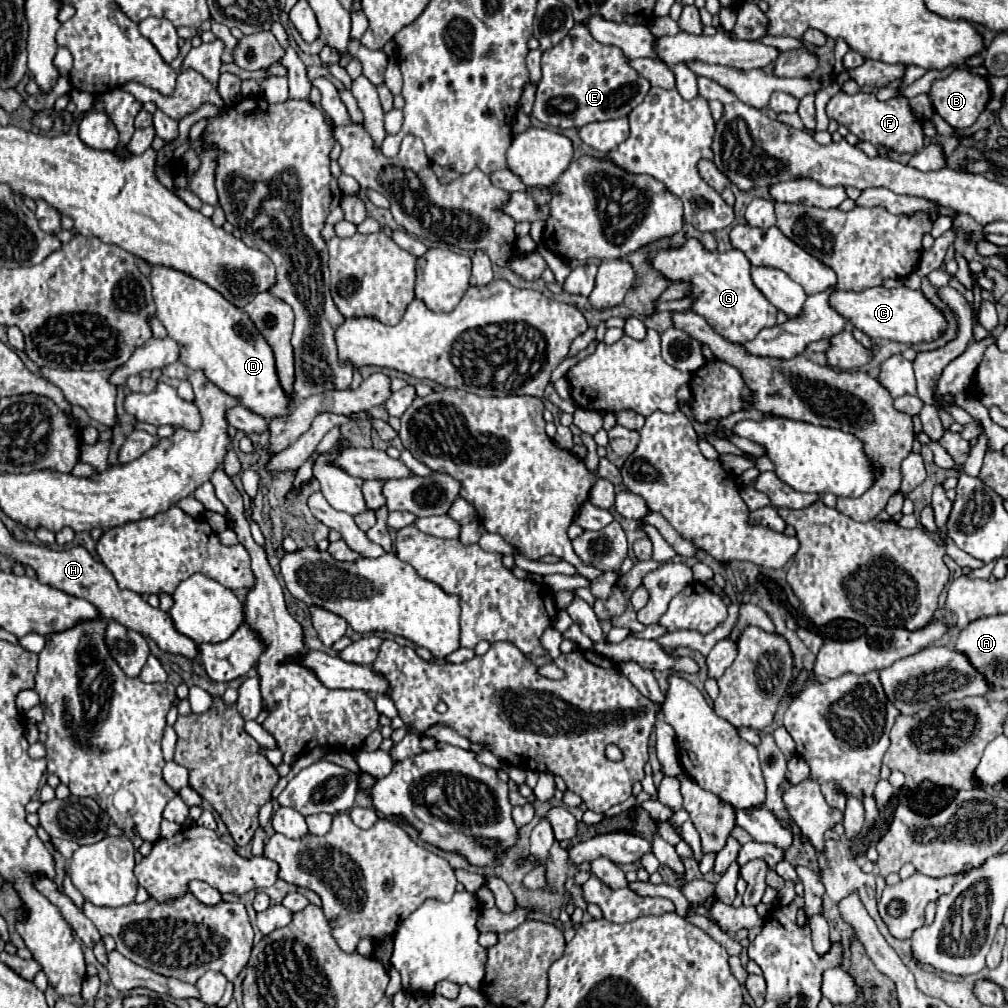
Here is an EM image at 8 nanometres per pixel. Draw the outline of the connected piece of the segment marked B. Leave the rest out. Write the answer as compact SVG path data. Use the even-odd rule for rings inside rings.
M955 70L951 72L947 78L935 80L929 92L935 112L953 128L969 128L975 124L977 116L985 110L987 102L991 100L991 88L989 88L989 80L977 74L971 74L967 70Z

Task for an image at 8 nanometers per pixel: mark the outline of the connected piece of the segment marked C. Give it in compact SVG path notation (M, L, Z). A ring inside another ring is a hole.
M883 286L869 288L865 292L843 292L835 290L831 294L833 308L851 320L853 326L863 330L873 340L893 340L901 344L919 344L919 342L933 342L941 334L947 332L947 316L941 308L937 308L921 290L911 290L907 286L899 286L887 290Z

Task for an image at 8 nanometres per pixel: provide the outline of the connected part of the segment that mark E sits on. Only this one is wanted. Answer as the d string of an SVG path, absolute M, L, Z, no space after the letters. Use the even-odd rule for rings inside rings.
M575 24L557 46L543 52L541 68L543 78L537 84L531 116L559 130L581 128L595 120L623 118L643 102L651 88L643 76L629 68L619 48L609 48L593 40L583 24Z

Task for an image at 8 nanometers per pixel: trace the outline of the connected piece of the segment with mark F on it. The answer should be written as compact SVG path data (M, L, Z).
M839 92L827 102L827 116L829 120L835 120L837 124L843 124L851 134L855 134L861 140L867 140L871 144L883 144L889 150L895 152L917 152L923 148L923 126L913 116L909 100L907 98L891 98L885 102L879 102L875 94L845 94Z

